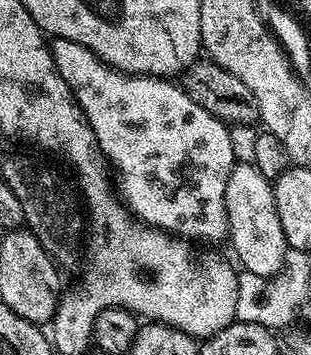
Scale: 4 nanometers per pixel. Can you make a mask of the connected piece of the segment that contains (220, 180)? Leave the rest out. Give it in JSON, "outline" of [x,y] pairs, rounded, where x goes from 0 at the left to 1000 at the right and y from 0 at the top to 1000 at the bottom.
{"outline":[[[196,101],[177,104],[164,115],[161,132],[167,141],[167,169],[180,177],[180,206],[219,234],[232,256],[232,273],[244,279],[248,293],[257,296],[260,310],[270,315],[270,327],[283,335],[283,352],[302,366],[309,403],[318,406],[338,454],[354,465],[370,504],[373,496],[386,504],[386,530],[379,527],[383,549],[428,611],[441,623],[486,637],[492,645],[524,648],[543,659],[576,659],[582,668],[601,670],[617,682],[633,682],[630,676],[723,673],[733,665],[727,513],[740,501],[749,468],[765,456],[752,434],[736,352],[691,330],[685,318],[669,318],[650,299],[637,299],[633,287],[617,285],[601,270],[582,239],[556,231],[550,223],[505,220],[498,214],[441,214],[434,208],[383,203],[376,192],[360,192],[354,183],[334,177],[331,169],[322,169],[299,146],[277,141],[277,130],[264,130],[251,118],[225,118]]]}

